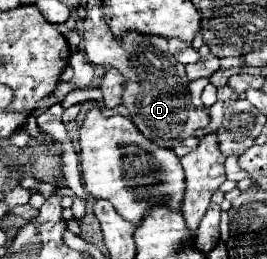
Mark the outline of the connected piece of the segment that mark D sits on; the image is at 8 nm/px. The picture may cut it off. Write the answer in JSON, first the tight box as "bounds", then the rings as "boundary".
{"bounds":[83,20,209,148],"boundary":[[[85,20],[83,42],[87,60],[91,64],[115,68],[127,78],[127,86],[123,90],[123,106],[129,110],[129,116],[141,134],[151,142],[173,148],[175,142],[185,140],[193,134],[193,130],[209,124],[205,110],[191,104],[191,80],[185,74],[185,66],[169,54],[165,38],[153,38],[135,32],[129,32],[123,38],[115,38],[105,20]]]}

